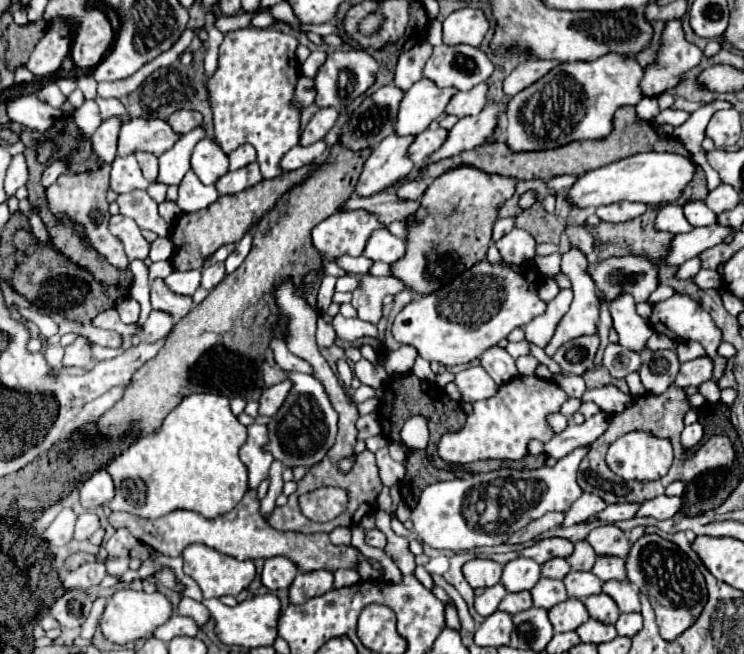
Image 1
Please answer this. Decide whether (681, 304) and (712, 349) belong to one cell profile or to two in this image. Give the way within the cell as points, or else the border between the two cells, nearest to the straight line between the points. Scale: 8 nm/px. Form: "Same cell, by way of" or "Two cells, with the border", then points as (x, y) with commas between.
Same cell, by way of (693, 320), (716, 342)

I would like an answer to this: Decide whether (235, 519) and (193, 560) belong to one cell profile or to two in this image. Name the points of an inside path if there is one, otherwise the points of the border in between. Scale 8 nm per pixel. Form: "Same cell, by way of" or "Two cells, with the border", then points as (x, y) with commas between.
Two cells, with the border (181, 557), (188, 546), (200, 543), (214, 548), (214, 550), (218, 550), (222, 554), (234, 556), (238, 560), (250, 559), (254, 561)

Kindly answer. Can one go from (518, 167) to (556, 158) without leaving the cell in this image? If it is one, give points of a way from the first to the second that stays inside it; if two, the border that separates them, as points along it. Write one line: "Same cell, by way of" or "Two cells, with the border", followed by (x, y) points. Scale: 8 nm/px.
Same cell, by way of (538, 165)

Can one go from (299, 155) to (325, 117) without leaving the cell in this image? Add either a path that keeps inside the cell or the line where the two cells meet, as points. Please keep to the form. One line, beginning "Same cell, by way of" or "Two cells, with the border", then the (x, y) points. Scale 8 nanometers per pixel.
Two cells, with the border (299, 145), (311, 146), (312, 144), (315, 144), (316, 142), (323, 140)

